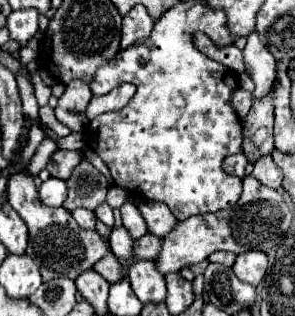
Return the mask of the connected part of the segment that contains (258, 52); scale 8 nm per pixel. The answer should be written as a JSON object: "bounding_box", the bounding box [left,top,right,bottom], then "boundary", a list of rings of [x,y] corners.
{"bounding_box":[244,31,276,99],"boundary":[[[256,31],[248,35],[248,43],[244,47],[244,63],[246,63],[246,73],[256,83],[256,89],[252,93],[254,99],[266,95],[276,79],[276,59],[264,47],[264,43],[260,43]]]}

